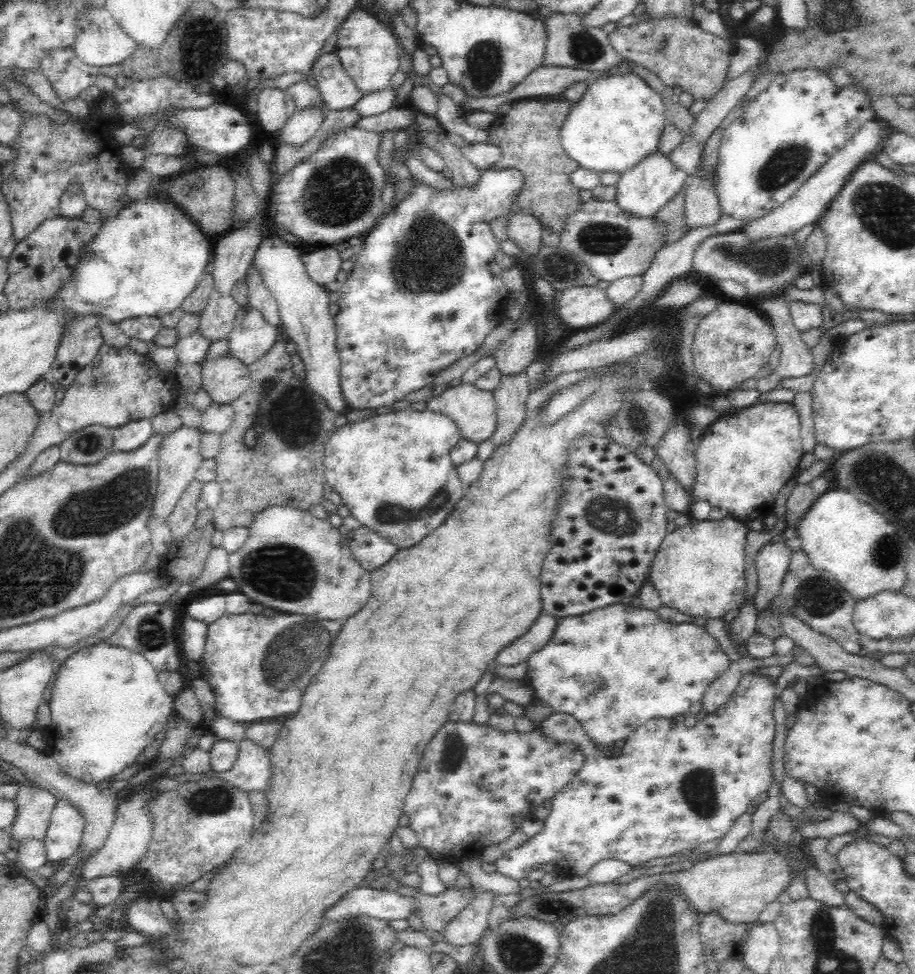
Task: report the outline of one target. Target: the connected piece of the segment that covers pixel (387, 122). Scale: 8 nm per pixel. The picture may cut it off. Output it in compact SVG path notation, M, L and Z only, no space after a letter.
M390 109L379 115L360 117L352 127L361 128L370 132L382 132L382 130L409 130L414 124L414 113L410 109Z

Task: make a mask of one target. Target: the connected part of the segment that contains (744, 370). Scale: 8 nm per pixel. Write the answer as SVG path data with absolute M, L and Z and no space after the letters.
M725 302L699 322L691 346L696 376L706 381L719 394L738 388L768 365L777 346L771 322L751 304Z

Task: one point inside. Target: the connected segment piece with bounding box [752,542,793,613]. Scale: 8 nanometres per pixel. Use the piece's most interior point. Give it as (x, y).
(772, 560)

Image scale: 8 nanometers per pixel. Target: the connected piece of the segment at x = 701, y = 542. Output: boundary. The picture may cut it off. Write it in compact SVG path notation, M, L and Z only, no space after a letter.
M732 516L721 520L698 521L690 519L685 526L678 527L663 538L654 557L648 580L656 587L664 605L690 616L722 618L730 610L739 608L745 596L745 556L746 523Z

